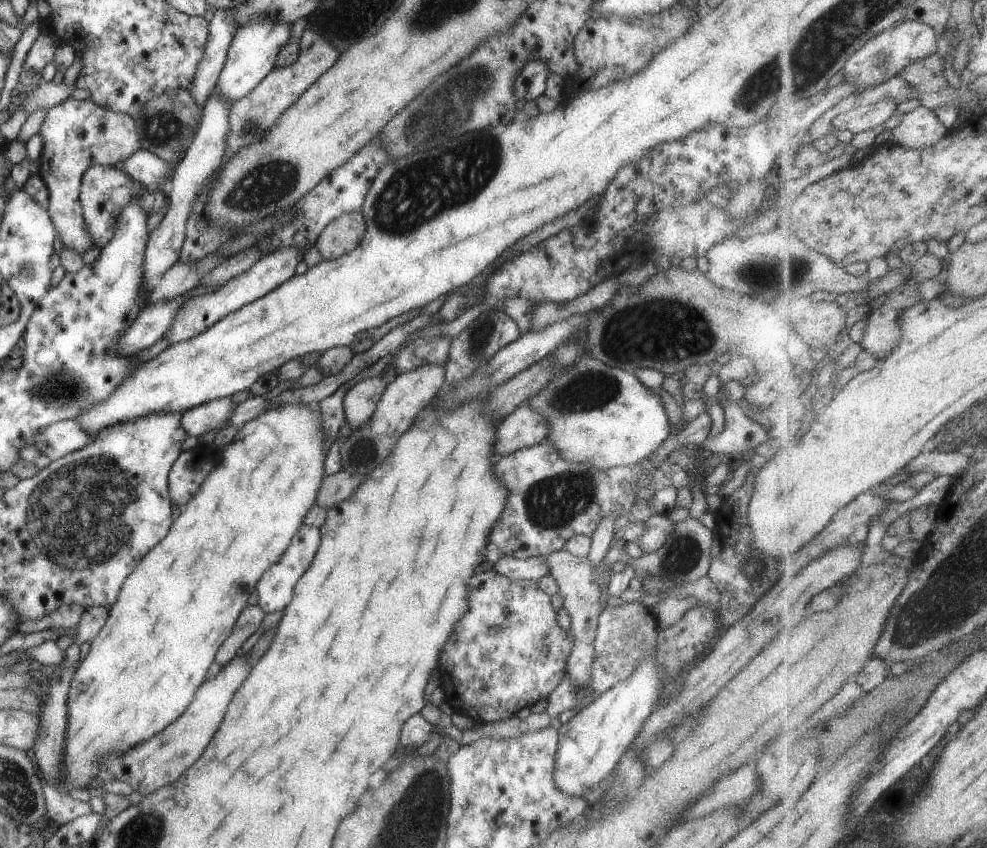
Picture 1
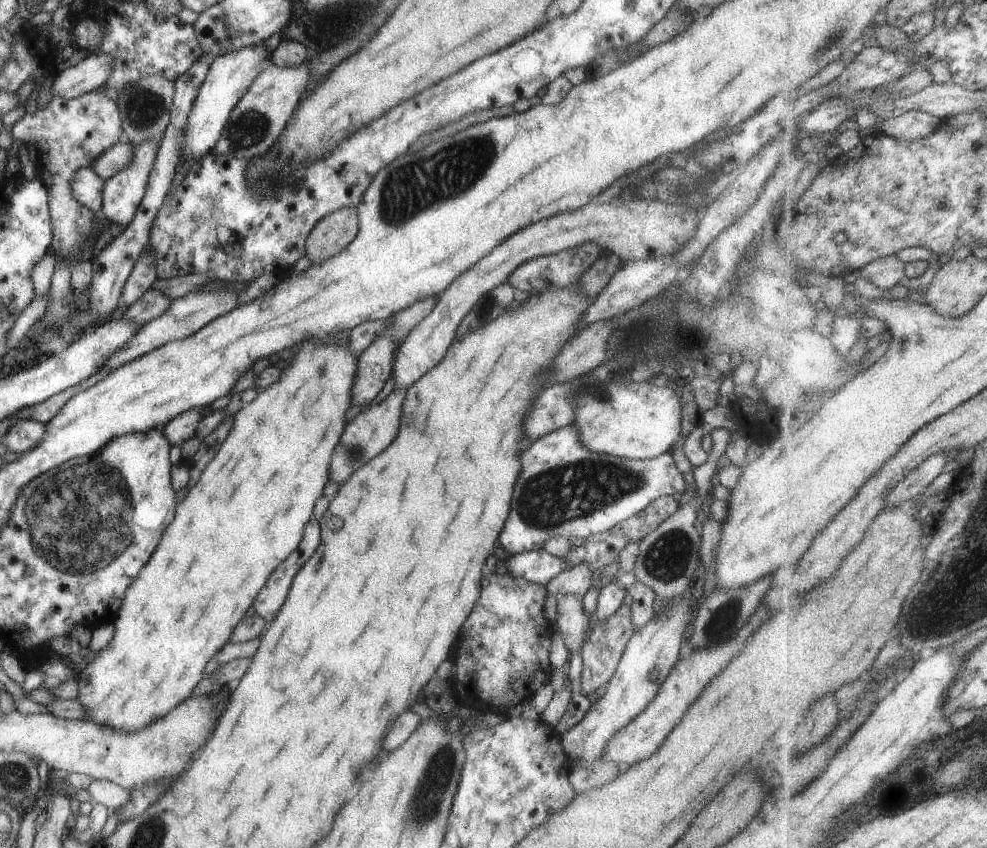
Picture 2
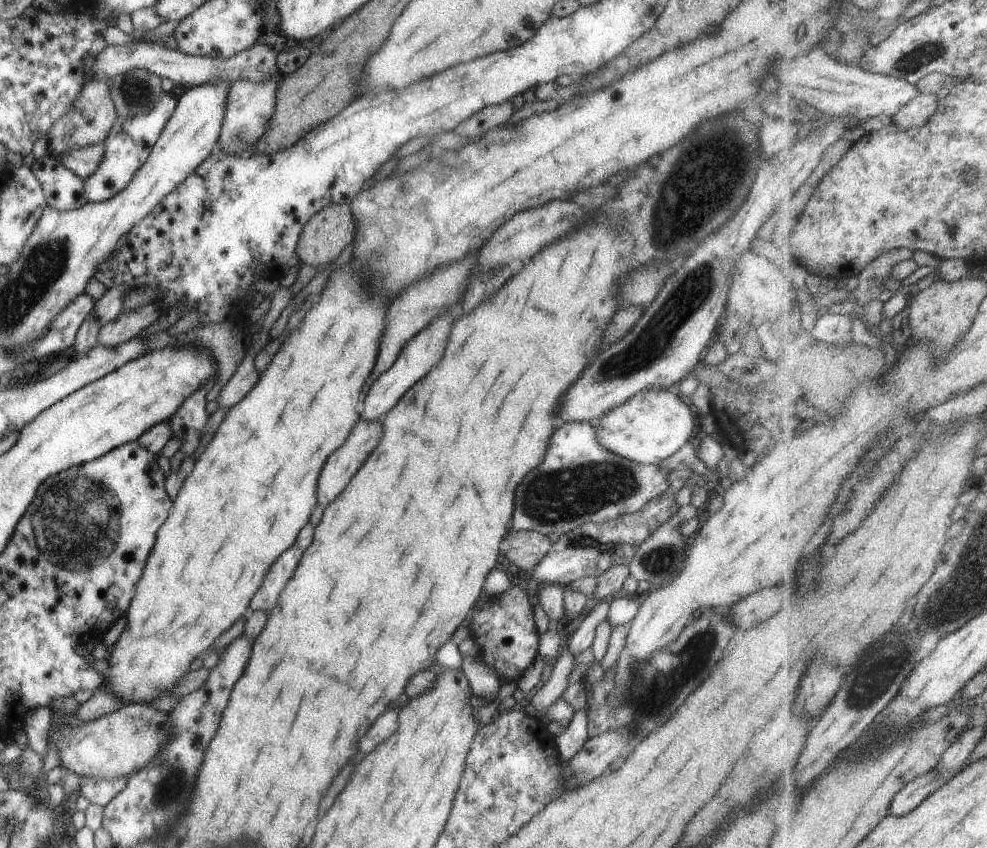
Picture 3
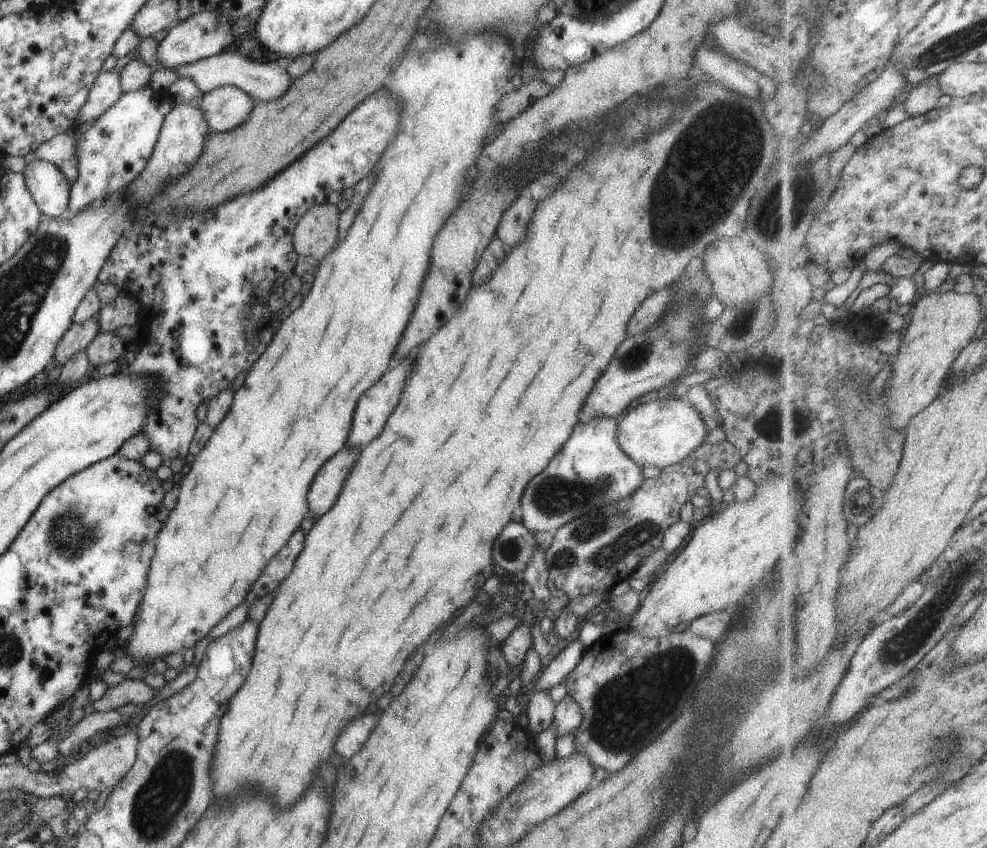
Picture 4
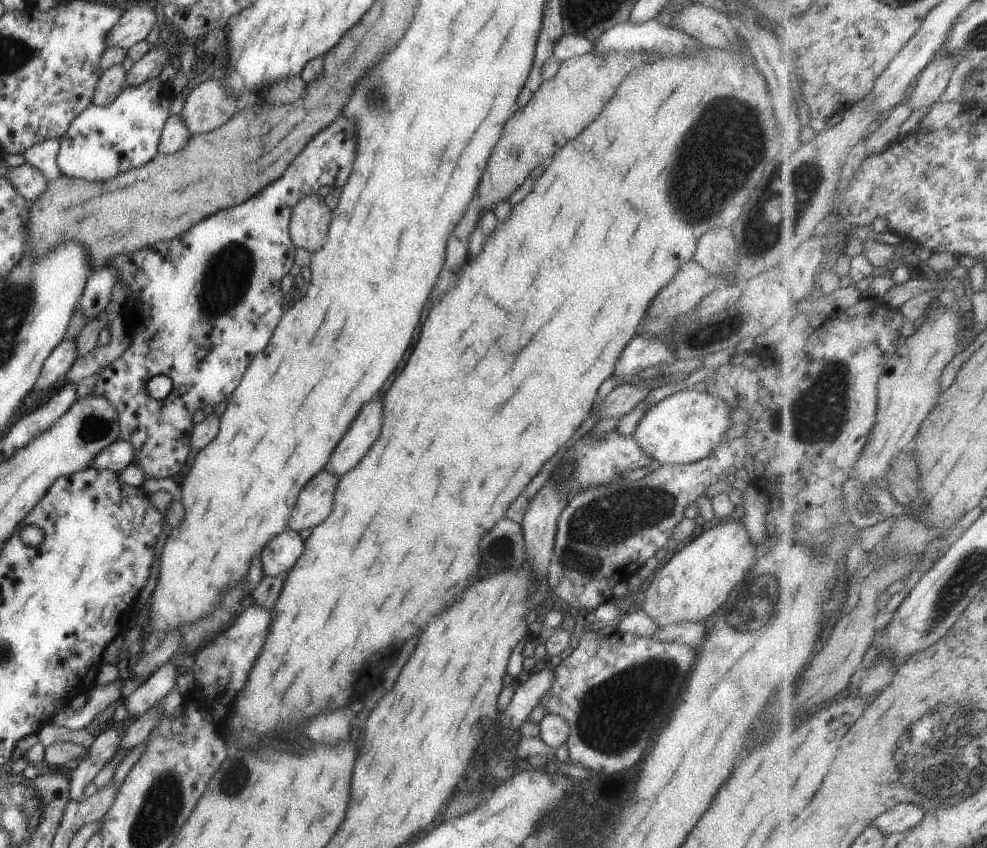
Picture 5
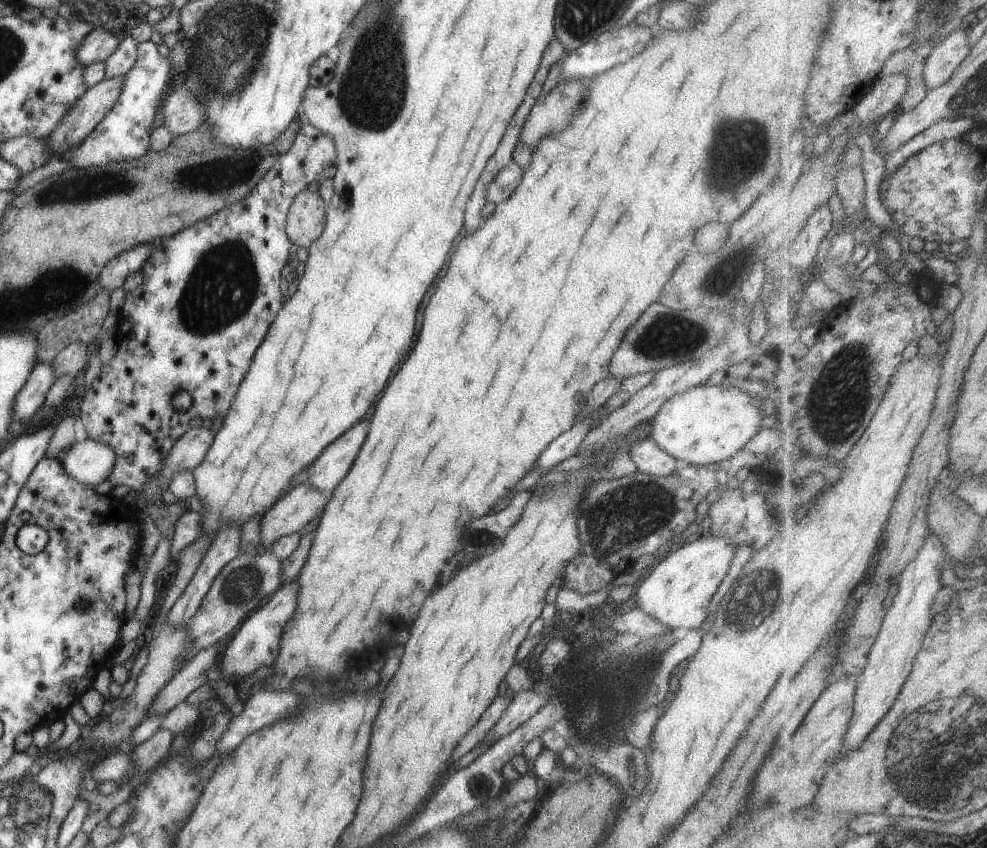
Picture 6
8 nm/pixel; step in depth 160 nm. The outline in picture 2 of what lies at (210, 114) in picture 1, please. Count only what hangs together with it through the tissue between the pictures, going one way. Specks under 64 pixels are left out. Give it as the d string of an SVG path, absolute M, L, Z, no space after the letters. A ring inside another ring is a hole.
M142 252L121 288L117 305L123 308L129 307L137 298L140 298L155 282L155 272L156 260L147 256L147 252Z

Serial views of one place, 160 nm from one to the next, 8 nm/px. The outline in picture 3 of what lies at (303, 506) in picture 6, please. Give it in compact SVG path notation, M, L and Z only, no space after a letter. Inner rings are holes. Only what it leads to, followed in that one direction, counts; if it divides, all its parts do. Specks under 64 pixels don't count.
M375 419L373 422L363 422L359 420L345 442L333 450L317 478L317 504L325 506L329 500L345 488L353 472L363 464L363 460L369 456L369 452L377 446L381 438L381 424Z

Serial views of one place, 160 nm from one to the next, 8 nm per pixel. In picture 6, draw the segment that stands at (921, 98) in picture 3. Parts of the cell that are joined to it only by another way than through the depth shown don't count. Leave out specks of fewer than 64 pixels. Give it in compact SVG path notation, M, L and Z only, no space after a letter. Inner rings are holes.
M962 26L932 48L926 54L924 63L924 79L928 90L934 91L947 84L971 53L969 32L963 32Z

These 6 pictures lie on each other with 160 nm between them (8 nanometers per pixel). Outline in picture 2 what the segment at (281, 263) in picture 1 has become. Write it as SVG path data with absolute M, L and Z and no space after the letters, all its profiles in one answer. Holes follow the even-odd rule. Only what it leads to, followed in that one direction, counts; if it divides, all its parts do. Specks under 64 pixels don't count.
M221 290L221 292L189 292L189 294L185 294L185 296L172 300L170 308L164 314L143 324L119 350L115 350L115 352L101 364L100 368L113 371L119 368L119 366L167 342L191 336L191 334L197 332L201 326L204 326L207 322L211 322L211 320L217 318L217 316L230 312L232 309L235 309L235 306L237 306L237 292L233 292L233 290Z

